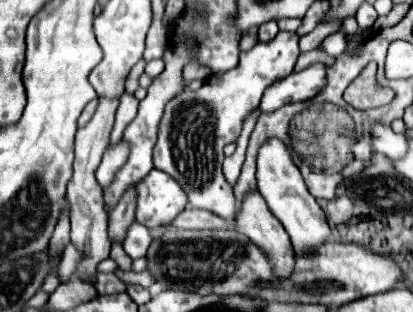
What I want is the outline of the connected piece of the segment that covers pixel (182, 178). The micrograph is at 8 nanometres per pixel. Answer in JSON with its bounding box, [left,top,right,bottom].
[153,32,299,218]

